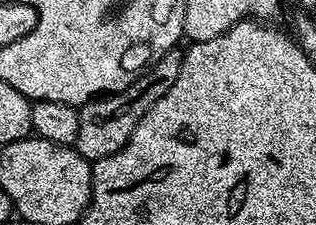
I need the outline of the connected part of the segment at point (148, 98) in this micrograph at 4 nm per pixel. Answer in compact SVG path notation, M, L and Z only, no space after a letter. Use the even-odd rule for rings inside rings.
M178 47L170 48L160 60L150 64L147 71L139 73L129 86L125 86L119 92L104 94L96 99L87 101L79 108L79 121L77 122L77 138L74 147L83 155L86 160L97 161L101 158L109 158L117 154L129 142L137 122L151 107L173 82L177 82L177 74L181 74L181 62L183 52Z

